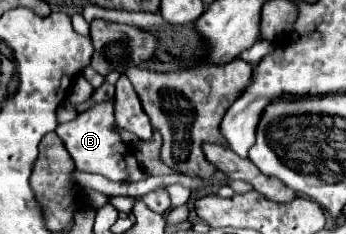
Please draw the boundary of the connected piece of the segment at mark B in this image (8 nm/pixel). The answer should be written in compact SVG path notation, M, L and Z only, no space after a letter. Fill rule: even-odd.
M113 98L95 104L93 108L89 108L87 112L81 112L75 120L67 122L67 124L59 124L57 126L57 134L63 140L65 148L69 150L75 168L83 170L83 172L91 172L91 174L101 174L113 182L141 182L147 180L151 174L143 168L129 168L129 164L133 164L133 152L121 142L121 138L111 132L111 124L113 124Z

